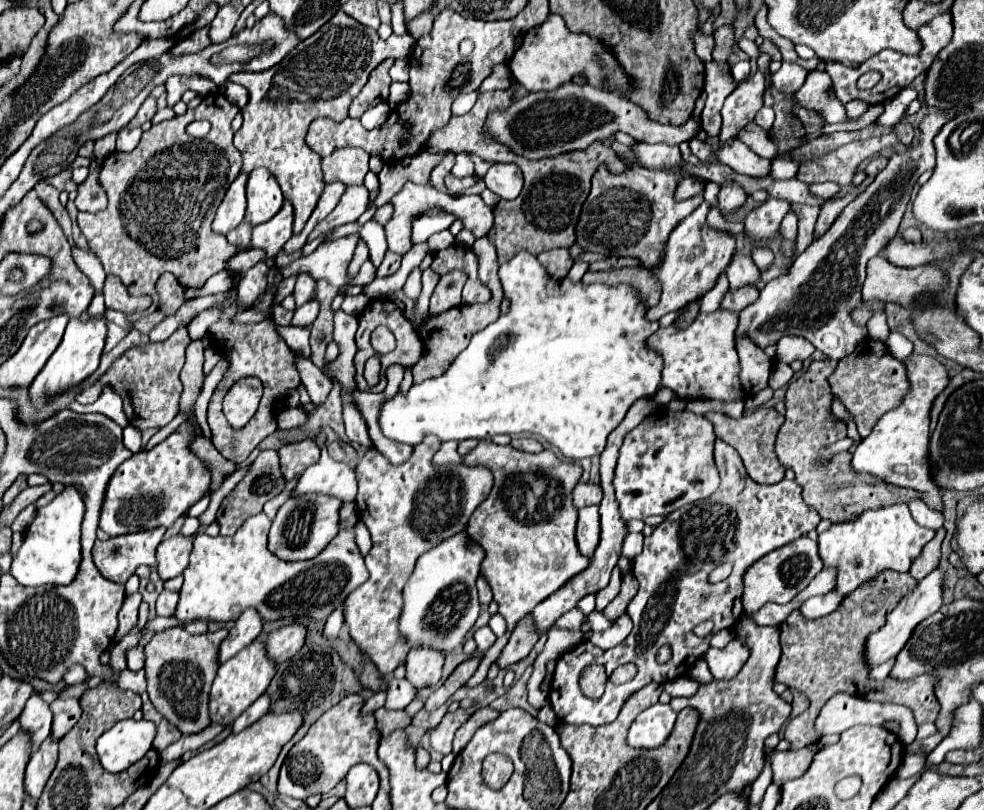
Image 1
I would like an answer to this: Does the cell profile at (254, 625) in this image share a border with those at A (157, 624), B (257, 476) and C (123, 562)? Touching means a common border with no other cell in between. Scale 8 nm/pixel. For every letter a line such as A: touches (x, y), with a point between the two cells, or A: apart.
A: apart
B: apart
C: apart

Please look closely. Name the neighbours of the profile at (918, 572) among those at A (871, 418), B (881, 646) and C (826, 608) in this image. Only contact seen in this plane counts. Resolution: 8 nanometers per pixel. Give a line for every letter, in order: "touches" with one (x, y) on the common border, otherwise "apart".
A: apart
B: touches (928, 573)
C: touches (921, 551)

